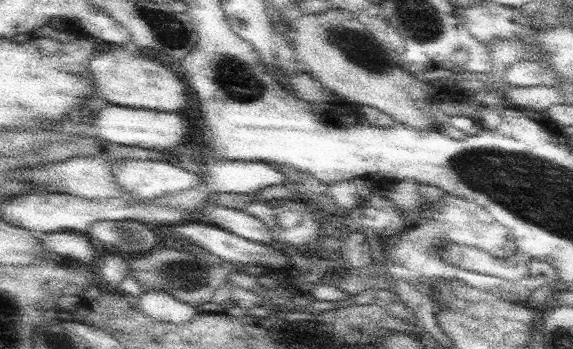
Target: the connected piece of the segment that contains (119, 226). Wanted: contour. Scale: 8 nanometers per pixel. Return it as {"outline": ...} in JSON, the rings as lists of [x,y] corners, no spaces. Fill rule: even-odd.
{"outline":[[[136,220],[95,222],[89,230],[89,236],[122,252],[122,256],[149,254],[156,244],[154,227]]]}

